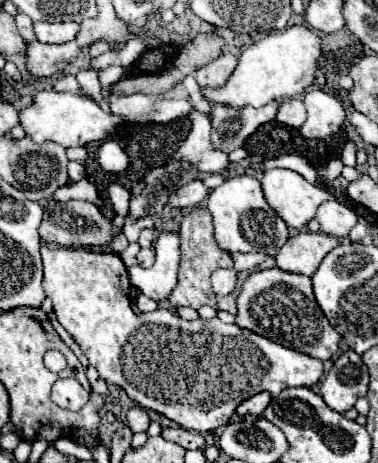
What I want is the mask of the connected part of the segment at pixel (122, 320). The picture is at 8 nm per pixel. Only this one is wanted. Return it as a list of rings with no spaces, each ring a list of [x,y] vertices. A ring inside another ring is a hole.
[[[41,246],[43,258],[43,290],[53,302],[53,310],[63,328],[75,338],[89,362],[97,368],[101,378],[127,392],[127,396],[147,410],[155,410],[179,426],[197,432],[211,432],[227,426],[235,408],[259,394],[279,394],[291,386],[315,386],[323,376],[323,362],[307,354],[299,354],[291,348],[279,346],[251,330],[239,328],[237,324],[225,324],[219,318],[183,320],[173,310],[157,308],[155,312],[135,312],[129,298],[129,276],[123,260],[111,252],[91,252],[85,248],[67,246]],[[127,344],[127,378],[123,376],[121,356]]]

